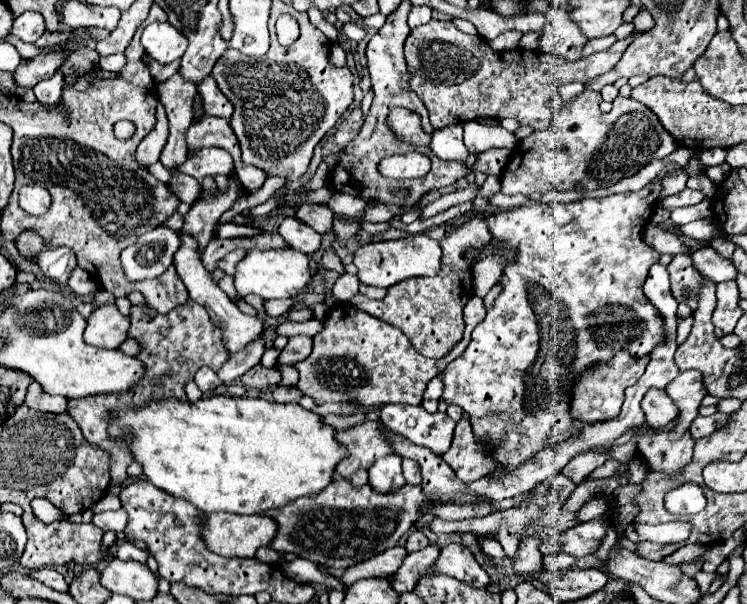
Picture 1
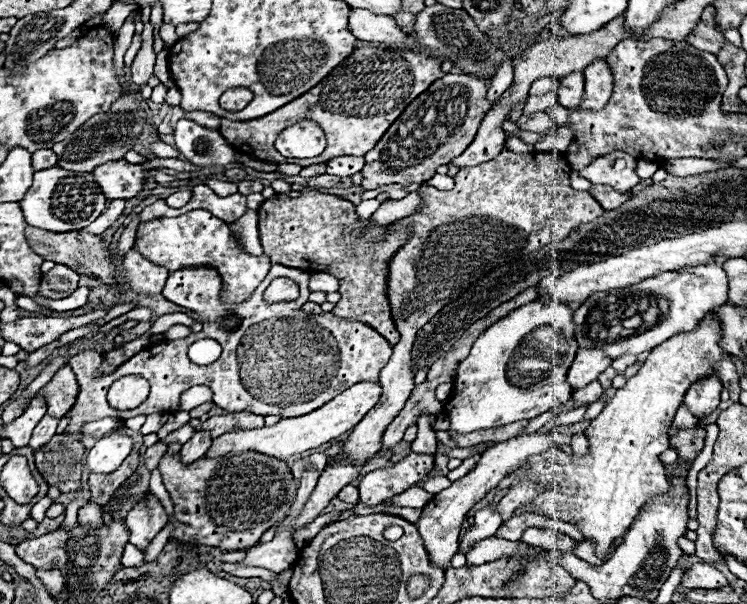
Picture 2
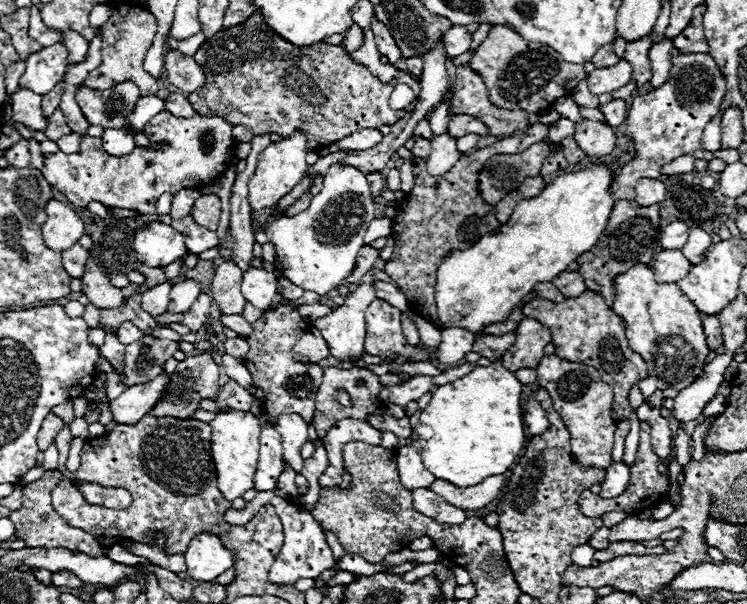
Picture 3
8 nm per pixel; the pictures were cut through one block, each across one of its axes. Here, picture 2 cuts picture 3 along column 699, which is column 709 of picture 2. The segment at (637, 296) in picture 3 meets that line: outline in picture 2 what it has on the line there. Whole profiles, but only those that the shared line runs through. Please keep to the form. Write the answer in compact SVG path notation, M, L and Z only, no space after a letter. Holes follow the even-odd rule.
M714 308L708 312L706 318L700 320L700 324L694 330L674 334L672 338L650 350L650 356L646 358L638 374L628 378L628 382L620 390L616 390L616 396L604 406L602 414L598 414L586 428L590 440L590 452L586 456L580 458L580 456L568 456L562 450L546 450L544 454L528 458L526 464L530 464L530 470L524 476L532 474L532 478L548 486L548 492L542 494L536 502L532 502L532 506L546 510L550 518L576 524L586 538L596 542L596 554L604 556L610 544L630 528L632 520L640 512L640 506L644 506L648 498L660 496L668 490L668 484L664 484L666 466L658 460L658 454L668 450L668 426L672 424L674 414L682 404L688 386L692 386L700 378L708 378L716 374L724 356L728 354L722 346L718 346L720 338L722 338L722 328Z

